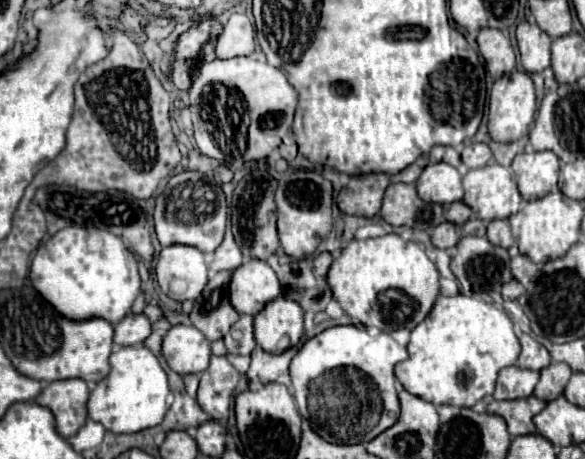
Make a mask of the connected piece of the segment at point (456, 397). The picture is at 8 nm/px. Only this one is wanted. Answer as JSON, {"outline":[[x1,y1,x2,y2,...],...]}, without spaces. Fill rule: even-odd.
{"outline":[[440,294,430,314,412,330,408,354,410,354,408,360,396,366,396,378,410,394,420,396,422,400,432,402,434,406,450,404,450,406,472,408,478,400,494,392,498,372,506,366,516,364,518,354,520,354,520,342,514,334,510,316,502,308,490,302,462,296,462,294,452,296,452,298]]}

